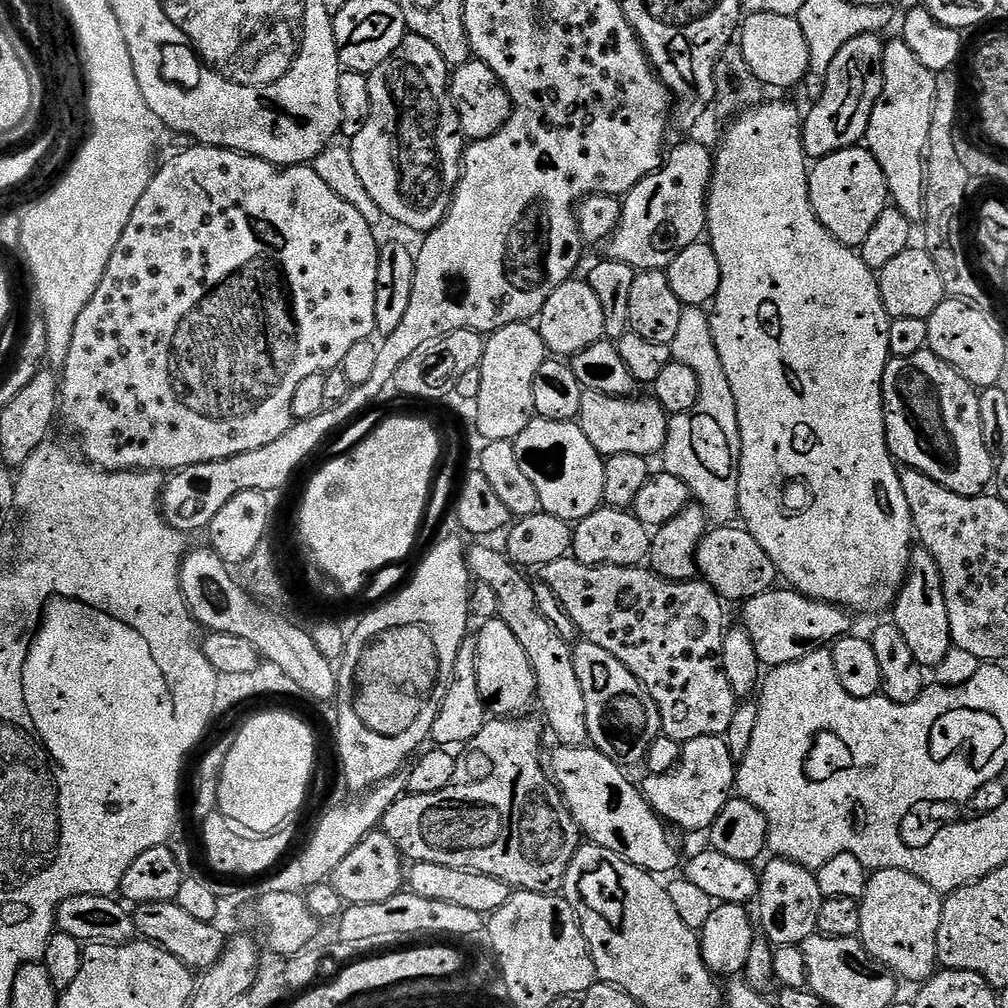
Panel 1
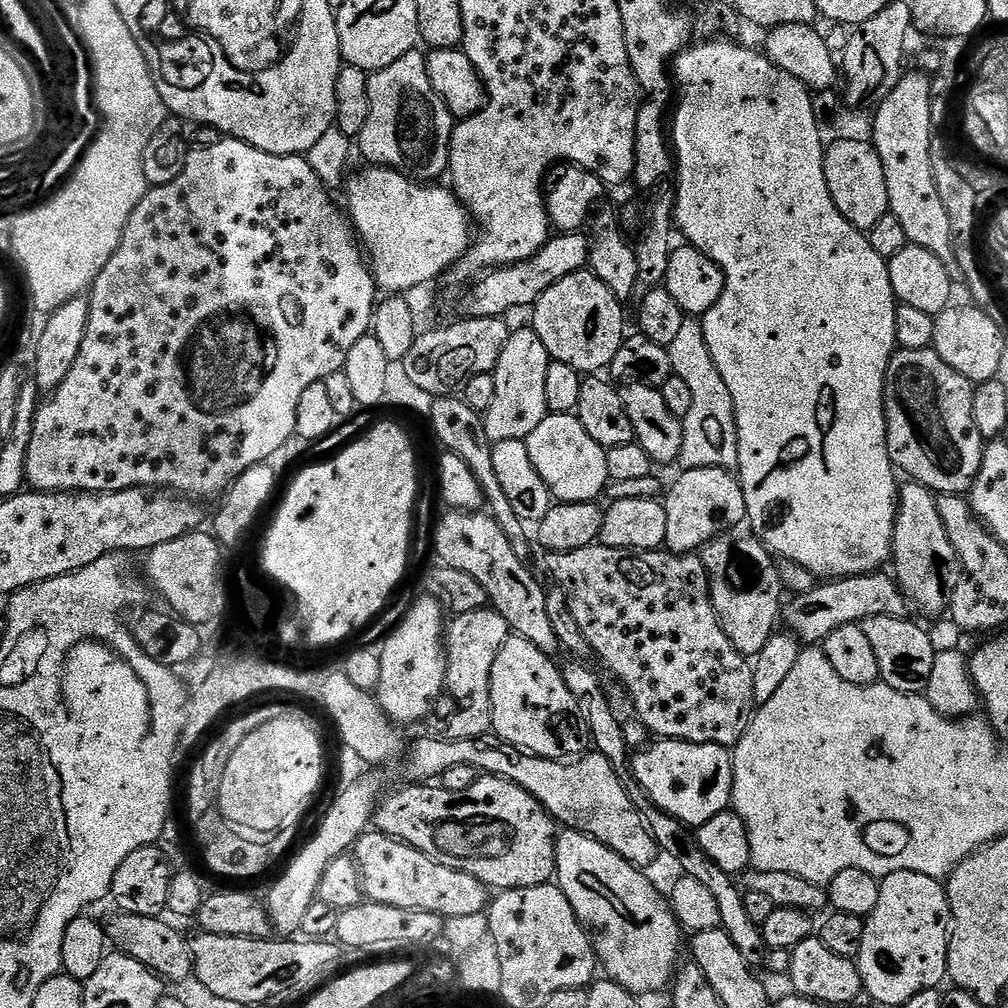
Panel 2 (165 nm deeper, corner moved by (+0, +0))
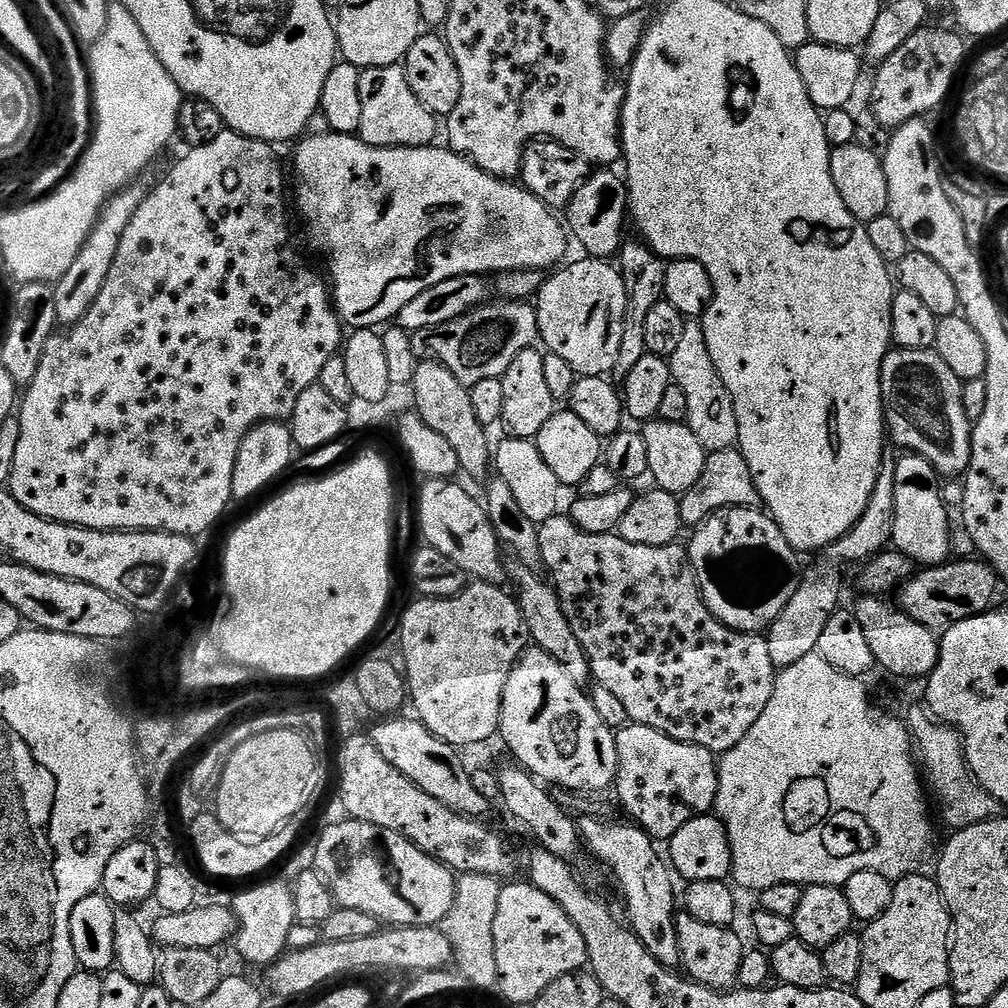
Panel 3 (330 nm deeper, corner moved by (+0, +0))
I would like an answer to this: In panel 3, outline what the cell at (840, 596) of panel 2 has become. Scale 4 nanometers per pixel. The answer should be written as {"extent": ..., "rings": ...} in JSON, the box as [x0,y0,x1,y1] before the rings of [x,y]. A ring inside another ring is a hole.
{"extent":[898,559,998,630],"rings":[[[956,559],[917,571],[915,576],[911,576],[898,589],[898,606],[906,615],[914,618],[914,622],[922,622],[922,626],[933,630],[943,630],[993,607],[992,599],[996,596],[996,588],[998,589],[998,577],[992,571],[992,565],[979,559]]]}

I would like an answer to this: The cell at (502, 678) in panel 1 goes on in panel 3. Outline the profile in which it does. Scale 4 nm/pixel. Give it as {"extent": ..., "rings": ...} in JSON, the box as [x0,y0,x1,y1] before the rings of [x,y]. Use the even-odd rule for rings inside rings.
{"extent":[499,646,618,792],"rings":[[[529,646],[525,648],[524,653],[512,667],[510,678],[506,682],[506,690],[502,694],[502,710],[500,711],[500,730],[499,739],[504,739],[506,747],[512,751],[512,756],[517,765],[521,768],[528,769],[537,780],[545,785],[553,786],[557,784],[560,788],[569,788],[572,792],[600,792],[603,788],[611,789],[616,782],[616,771],[618,770],[618,746],[616,745],[616,732],[606,726],[606,722],[602,722],[602,718],[598,718],[598,710],[594,710],[591,695],[585,691],[579,684],[575,684],[568,677],[566,670],[562,670],[562,666],[558,666],[558,662],[554,662],[554,658],[550,658],[550,654],[546,654],[546,650]]]}

